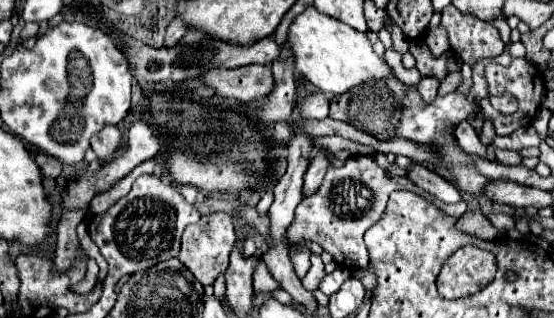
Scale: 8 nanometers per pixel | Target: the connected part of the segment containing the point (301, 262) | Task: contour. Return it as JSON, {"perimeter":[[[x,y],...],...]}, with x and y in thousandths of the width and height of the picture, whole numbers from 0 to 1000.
{"perimeter":[[[522,764],[522,777],[525,777],[525,821],[529,821],[529,833],[532,833],[532,858],[547,877],[551,871],[551,858],[558,852],[558,840],[561,840],[561,827],[558,827],[558,789],[547,789],[547,796],[536,796],[532,789],[532,770],[525,770]]]}

